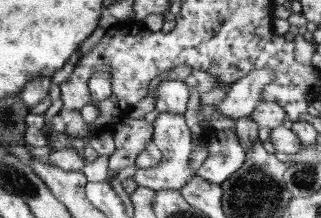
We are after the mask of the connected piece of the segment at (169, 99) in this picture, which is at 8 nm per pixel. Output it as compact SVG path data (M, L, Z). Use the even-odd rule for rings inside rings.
M162 78L152 86L155 89L155 108L158 112L183 114L186 111L189 92L184 81Z

